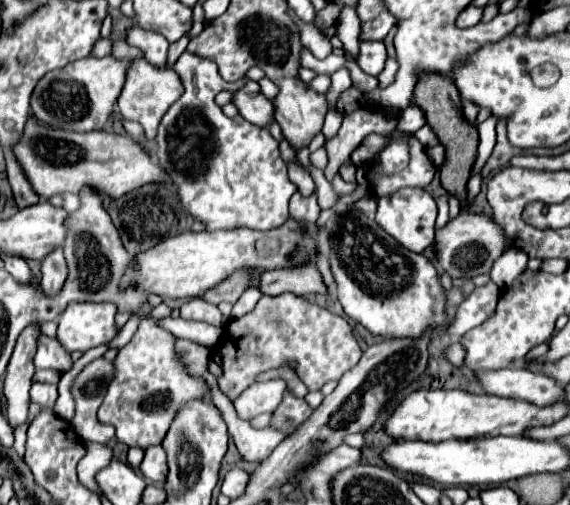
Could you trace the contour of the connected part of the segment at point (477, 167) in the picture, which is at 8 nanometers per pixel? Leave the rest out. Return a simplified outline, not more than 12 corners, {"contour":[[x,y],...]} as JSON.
{"contour":[[496,118],[478,124],[478,152],[470,176],[478,174],[496,144]]}

